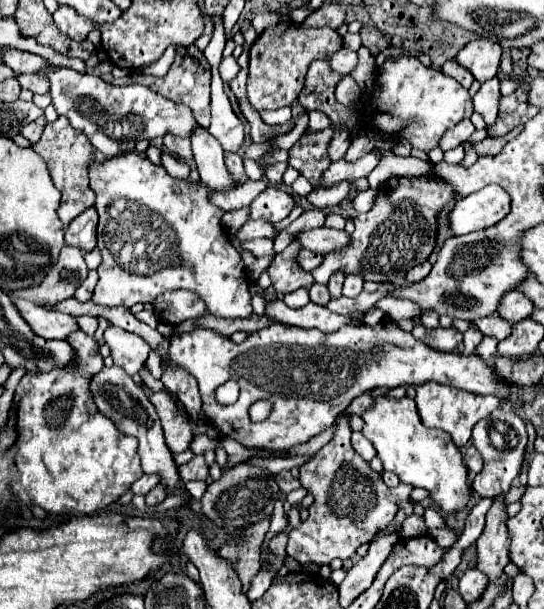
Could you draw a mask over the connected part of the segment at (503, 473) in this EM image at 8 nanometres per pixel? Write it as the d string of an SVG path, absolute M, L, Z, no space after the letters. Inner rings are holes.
M496 409L492 415L494 415L492 419L504 419L504 421L508 421L508 425L518 433L518 445L516 445L514 449L510 449L510 451L498 451L498 449L494 449L492 443L490 443L490 437L488 437L490 421L488 421L488 419L482 419L482 421L476 423L476 427L474 427L474 431L472 431L472 445L474 445L474 447L480 451L480 455L484 457L484 469L482 469L482 473L478 473L478 475L474 477L472 489L474 489L480 497L490 497L490 499L508 493L512 481L514 481L516 475L520 473L520 467L522 467L522 461L524 461L524 447L526 447L526 441L528 441L526 425L524 425L524 421L522 421L518 415L504 413L502 409Z

